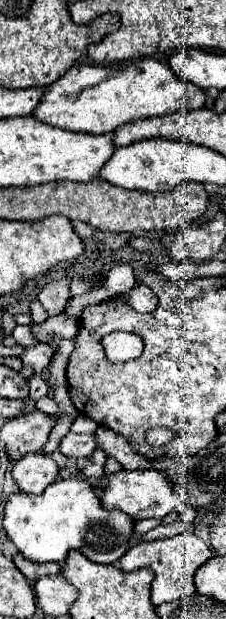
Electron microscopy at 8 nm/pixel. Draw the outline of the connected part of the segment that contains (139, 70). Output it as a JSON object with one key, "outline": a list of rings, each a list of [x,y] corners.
{"outline":[[[143,58],[121,66],[73,66],[63,78],[45,88],[33,116],[71,132],[107,134],[127,122],[203,108],[205,100],[203,90],[179,78],[169,66],[153,58]]]}

